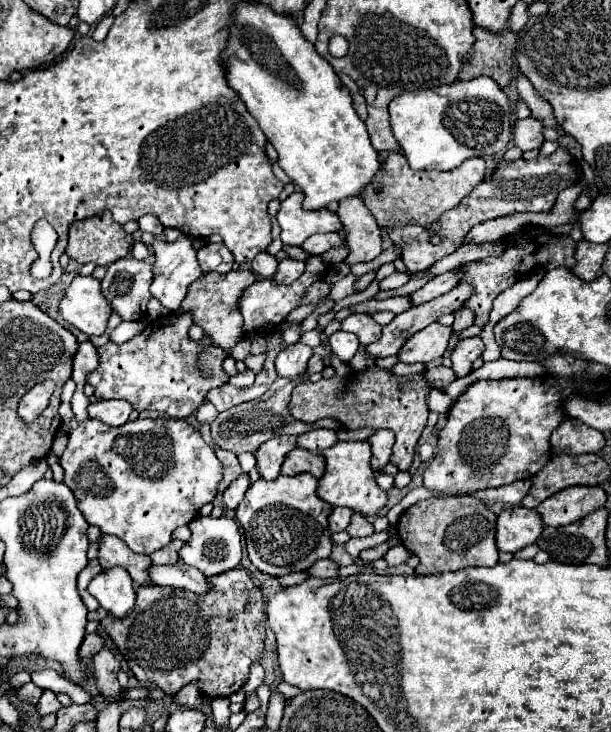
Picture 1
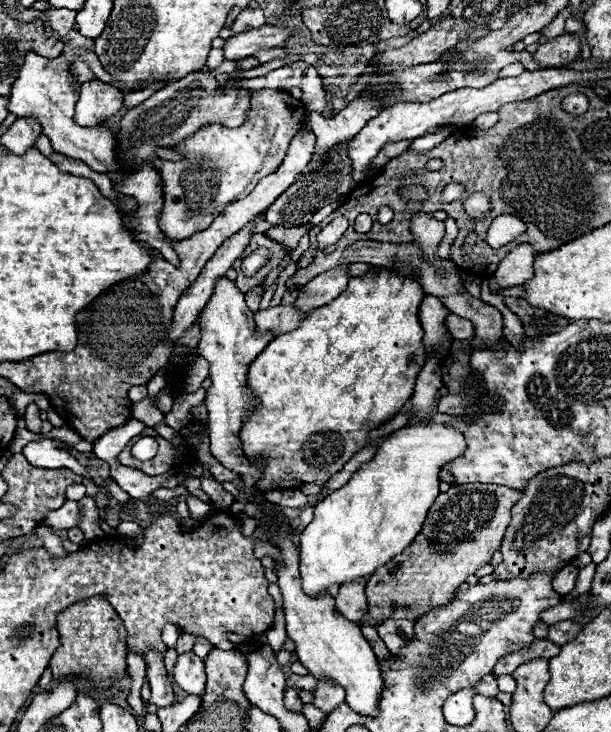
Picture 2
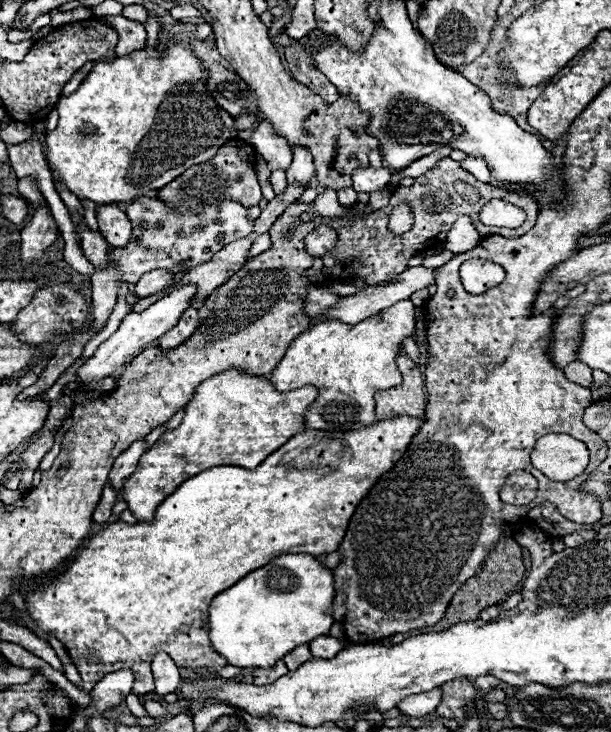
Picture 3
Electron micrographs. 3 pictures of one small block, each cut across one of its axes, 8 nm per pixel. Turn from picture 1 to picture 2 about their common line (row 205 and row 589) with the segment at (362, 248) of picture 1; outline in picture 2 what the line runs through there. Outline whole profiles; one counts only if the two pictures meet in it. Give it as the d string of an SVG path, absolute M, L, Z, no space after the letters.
M356 580L350 584L340 586L340 592L336 596L336 610L354 622L360 622L366 614L366 592L364 592L366 582Z

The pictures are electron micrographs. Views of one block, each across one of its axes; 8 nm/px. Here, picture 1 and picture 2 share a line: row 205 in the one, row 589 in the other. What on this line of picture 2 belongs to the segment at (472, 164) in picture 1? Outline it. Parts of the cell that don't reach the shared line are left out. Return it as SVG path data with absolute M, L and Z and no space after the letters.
M478 482L440 492L412 546L368 578L366 598L372 624L376 626L388 618L416 620L424 616L424 612L448 604L456 588L460 588L468 576L474 576L478 568L486 566L500 548L504 530L510 524L510 508L518 498L520 490Z

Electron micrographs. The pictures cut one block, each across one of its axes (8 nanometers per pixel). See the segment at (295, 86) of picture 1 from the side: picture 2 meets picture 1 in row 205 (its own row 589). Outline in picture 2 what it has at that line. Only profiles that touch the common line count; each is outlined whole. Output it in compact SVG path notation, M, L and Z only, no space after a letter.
M412 424L380 444L374 458L358 468L342 488L314 508L314 520L300 534L300 574L308 596L324 594L332 584L366 580L392 556L404 552L420 532L438 490L438 472L464 452L464 436L442 424Z

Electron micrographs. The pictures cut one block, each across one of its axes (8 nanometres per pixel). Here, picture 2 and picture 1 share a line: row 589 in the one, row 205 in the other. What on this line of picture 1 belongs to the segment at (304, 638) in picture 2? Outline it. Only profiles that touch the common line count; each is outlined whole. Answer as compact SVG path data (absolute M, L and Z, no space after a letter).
M294 192L284 202L280 202L278 210L278 224L282 228L282 242L288 246L302 246L306 238L312 234L324 234L324 232L338 232L342 228L336 214L330 210L314 210L306 212L302 208L304 194Z

